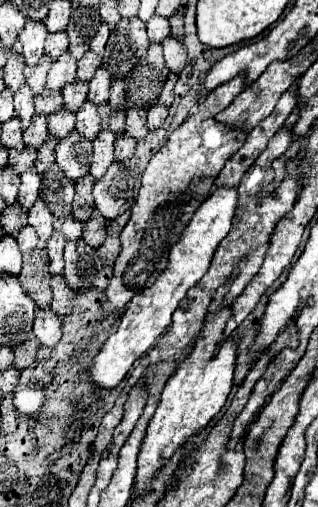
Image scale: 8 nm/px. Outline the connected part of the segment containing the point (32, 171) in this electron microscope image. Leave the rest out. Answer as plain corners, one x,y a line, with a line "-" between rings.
32,166
22,174
22,184
20,184
20,194
18,194
18,204
22,206
24,212
32,208
36,198
40,196
40,186
42,186
42,176
40,172

